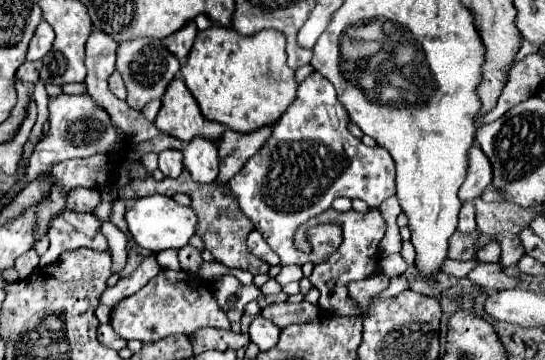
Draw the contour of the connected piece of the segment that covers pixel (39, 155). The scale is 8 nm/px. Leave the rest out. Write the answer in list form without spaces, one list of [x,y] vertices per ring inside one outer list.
[[[57,95],[49,97],[49,137],[47,141],[39,143],[31,155],[31,165],[27,167],[27,177],[33,181],[41,171],[49,171],[55,163],[75,157],[91,157],[95,153],[119,151],[123,143],[117,143],[117,133],[109,115],[103,109],[97,109],[93,101],[85,95]]]

